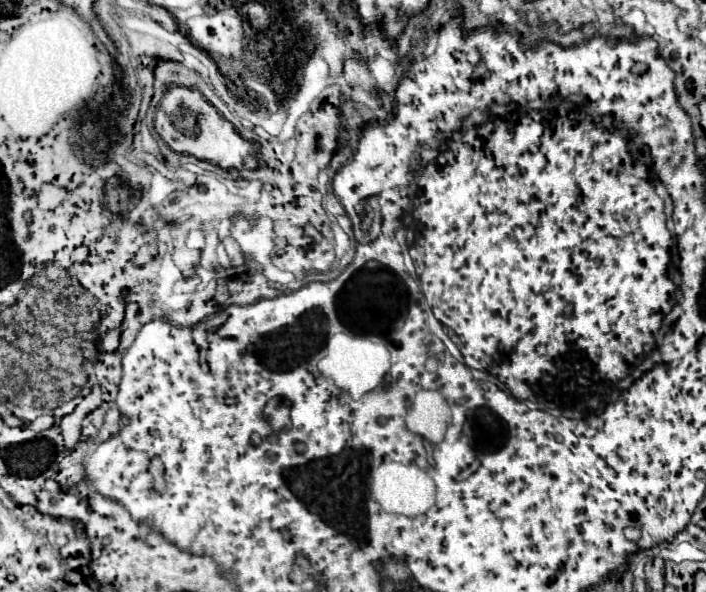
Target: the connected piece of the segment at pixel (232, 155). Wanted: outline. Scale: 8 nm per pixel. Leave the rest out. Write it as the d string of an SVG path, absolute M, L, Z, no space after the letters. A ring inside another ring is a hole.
M171 89L167 91L165 99L161 101L157 115L155 115L155 131L163 137L163 141L177 153L189 153L197 159L207 159L211 163L217 163L223 169L231 169L231 167L247 167L247 169L257 169L259 163L255 159L255 151L257 147L245 139L241 139L237 135L237 131L233 129L233 125L229 121L225 121L217 109L213 105L209 105L203 95L195 89ZM175 111L191 111L197 119L195 125L195 133L189 135L187 131L181 131L173 125L173 113Z

